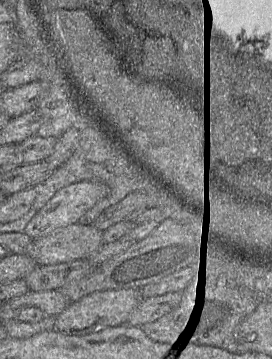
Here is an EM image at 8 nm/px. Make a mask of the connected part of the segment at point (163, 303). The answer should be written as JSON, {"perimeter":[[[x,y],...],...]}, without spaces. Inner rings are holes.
{"perimeter":[[[181,291],[149,297],[137,305],[129,316],[128,322],[134,326],[143,326],[146,323],[153,322],[161,315],[175,309],[181,297]]]}

